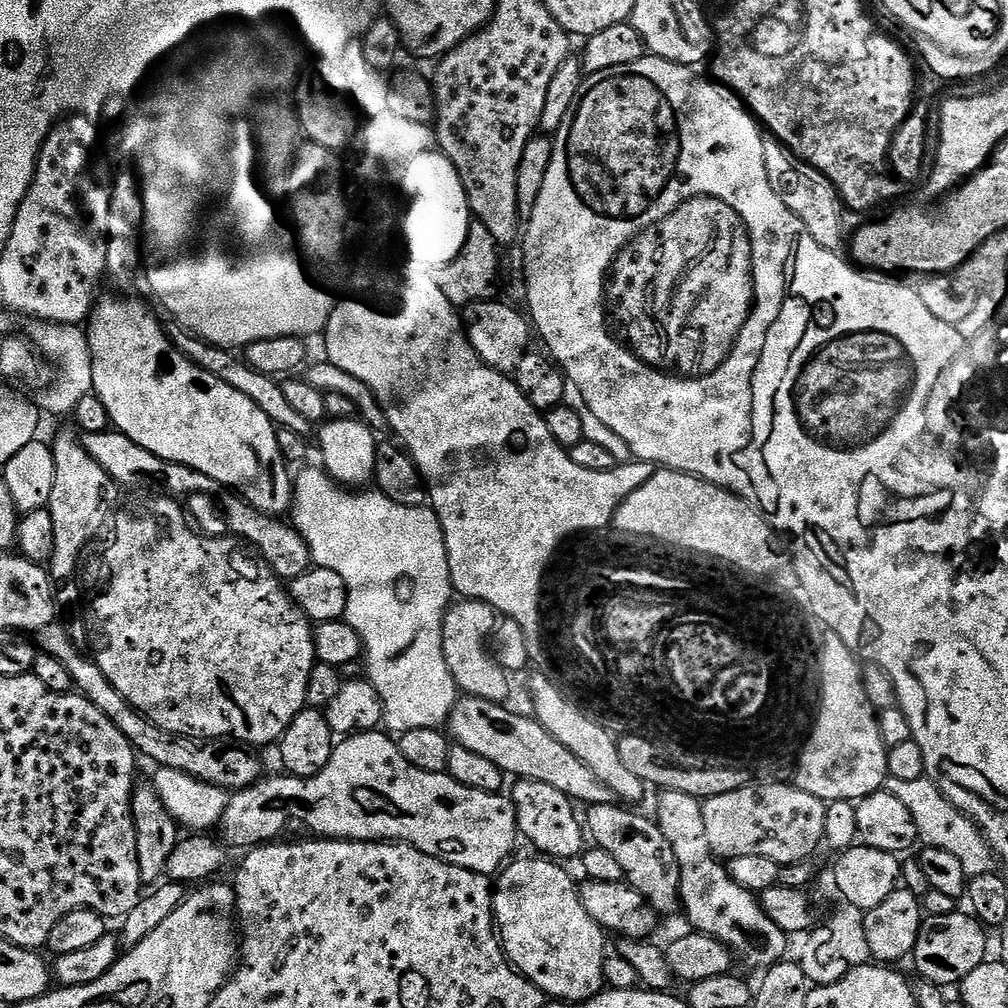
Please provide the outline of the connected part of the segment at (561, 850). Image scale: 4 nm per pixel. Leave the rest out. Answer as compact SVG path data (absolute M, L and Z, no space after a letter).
M517 779L510 791L512 805L516 808L516 827L519 835L524 836L537 848L537 853L556 862L568 862L585 851L586 832L582 820L576 817L577 805L562 790L546 786L546 782Z

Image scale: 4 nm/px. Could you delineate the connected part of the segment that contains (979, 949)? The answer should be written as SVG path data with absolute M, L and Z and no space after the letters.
M957 910L945 916L928 916L921 923L918 942L911 954L911 959L916 960L916 972L921 981L937 986L956 986L966 978L966 974L978 970L978 966L985 963L989 955L989 933L975 916L963 916L962 912Z

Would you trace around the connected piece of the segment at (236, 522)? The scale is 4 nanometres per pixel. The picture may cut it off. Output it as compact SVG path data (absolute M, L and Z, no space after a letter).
M228 490L223 493L222 509L228 522L228 531L237 541L251 546L258 553L261 560L268 565L281 582L291 582L302 578L313 567L312 555L306 542L298 535L291 523L281 522L277 517L266 516L257 508L250 506L241 496Z

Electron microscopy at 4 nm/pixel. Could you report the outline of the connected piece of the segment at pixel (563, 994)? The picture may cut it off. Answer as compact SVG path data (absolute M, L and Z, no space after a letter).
M548 858L536 859L540 860L513 859L495 881L492 914L500 944L508 963L541 988L545 997L589 1000L605 987L606 933L586 914L577 881L572 881L567 867Z

